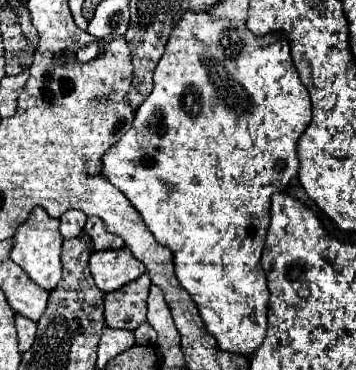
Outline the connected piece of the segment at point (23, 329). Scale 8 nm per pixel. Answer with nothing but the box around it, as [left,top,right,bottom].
[16,314,36,354]

